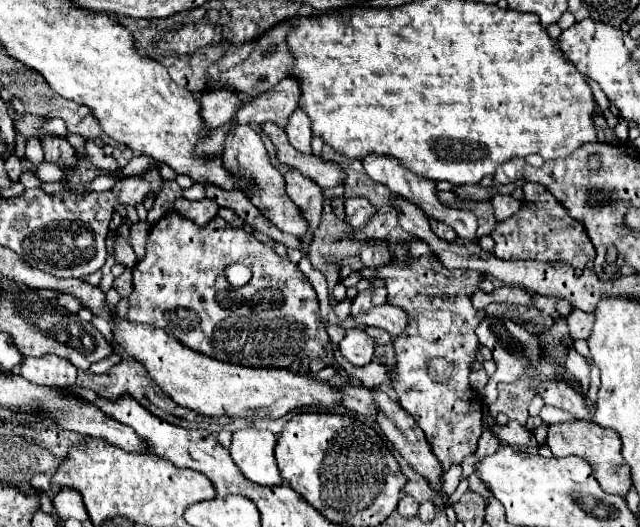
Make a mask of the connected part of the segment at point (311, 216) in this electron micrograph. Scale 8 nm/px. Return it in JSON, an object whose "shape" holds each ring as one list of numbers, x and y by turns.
{"shape":[[288,169,288,173,286,173,286,193,300,207,302,215,308,219,308,223,312,227,312,235,304,235,304,239,300,239,302,247,304,247,302,251,306,253,310,241,314,239,314,229,320,223,324,193,322,193,320,185,316,185,312,179,300,175,296,169]]}

